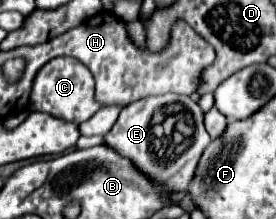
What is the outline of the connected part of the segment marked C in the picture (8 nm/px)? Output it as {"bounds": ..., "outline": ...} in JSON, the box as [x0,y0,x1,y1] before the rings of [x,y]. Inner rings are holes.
{"bounds":[32,56,100,124],"outline":[[[60,56],[56,60],[50,60],[44,64],[34,78],[34,88],[32,88],[32,110],[46,112],[54,118],[62,118],[66,122],[80,124],[88,120],[92,114],[96,114],[100,104],[94,100],[94,78],[92,72],[76,58],[70,56]]]}

